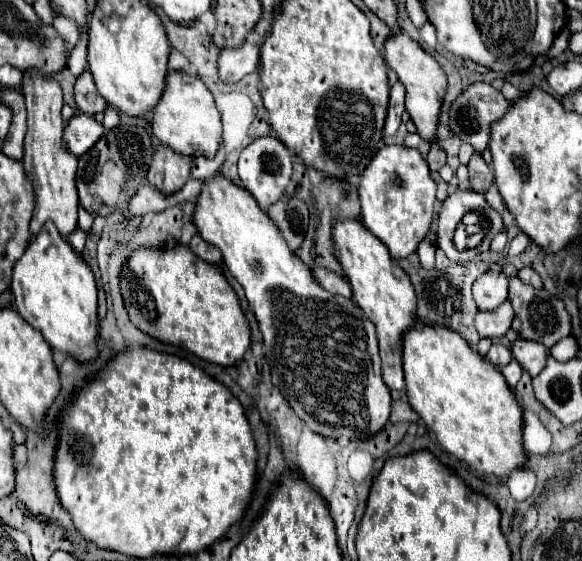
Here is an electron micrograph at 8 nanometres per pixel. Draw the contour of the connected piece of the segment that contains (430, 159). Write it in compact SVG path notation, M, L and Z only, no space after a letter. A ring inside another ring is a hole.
M434 143L434 145L430 147L430 153L428 153L428 157L426 157L426 163L428 163L430 171L438 171L438 169L446 163L446 153L440 149L438 143Z

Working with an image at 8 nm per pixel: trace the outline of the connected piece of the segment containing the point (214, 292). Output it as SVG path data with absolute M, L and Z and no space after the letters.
M176 245L174 249L166 247L136 251L122 271L120 285L130 321L150 337L178 347L186 347L198 359L222 367L232 367L244 359L250 347L250 325L240 309L236 291L214 265L196 257L186 245Z

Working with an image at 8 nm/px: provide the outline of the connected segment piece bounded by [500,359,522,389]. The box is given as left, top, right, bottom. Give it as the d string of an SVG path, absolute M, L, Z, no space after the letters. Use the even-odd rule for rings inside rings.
M510 361L508 365L504 365L504 369L500 369L502 371L502 375L506 377L506 381L508 381L508 385L514 389L516 387L516 383L518 383L518 379L520 379L520 373L522 373L522 367L520 367L520 363L518 361Z

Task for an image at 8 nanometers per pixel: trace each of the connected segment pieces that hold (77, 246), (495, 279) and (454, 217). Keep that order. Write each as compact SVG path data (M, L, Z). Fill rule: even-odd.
M76 229L70 237L68 237L68 243L72 245L72 249L80 255L82 253L82 249L84 249L84 243L86 243L86 233L84 231L80 231L80 229Z
M486 271L474 281L472 293L480 311L496 309L508 299L508 277L500 271Z
M456 189L454 193L450 193L444 201L442 207L438 211L438 229L436 229L436 237L438 237L438 247L444 251L444 255L452 261L466 261L468 259L468 251L458 251L452 243L452 235L456 225L462 221L462 215L474 211L478 215L482 215L488 221L488 231L486 237L494 237L500 229L502 229L502 219L500 215L486 203L482 193L476 193L472 189L462 191Z

